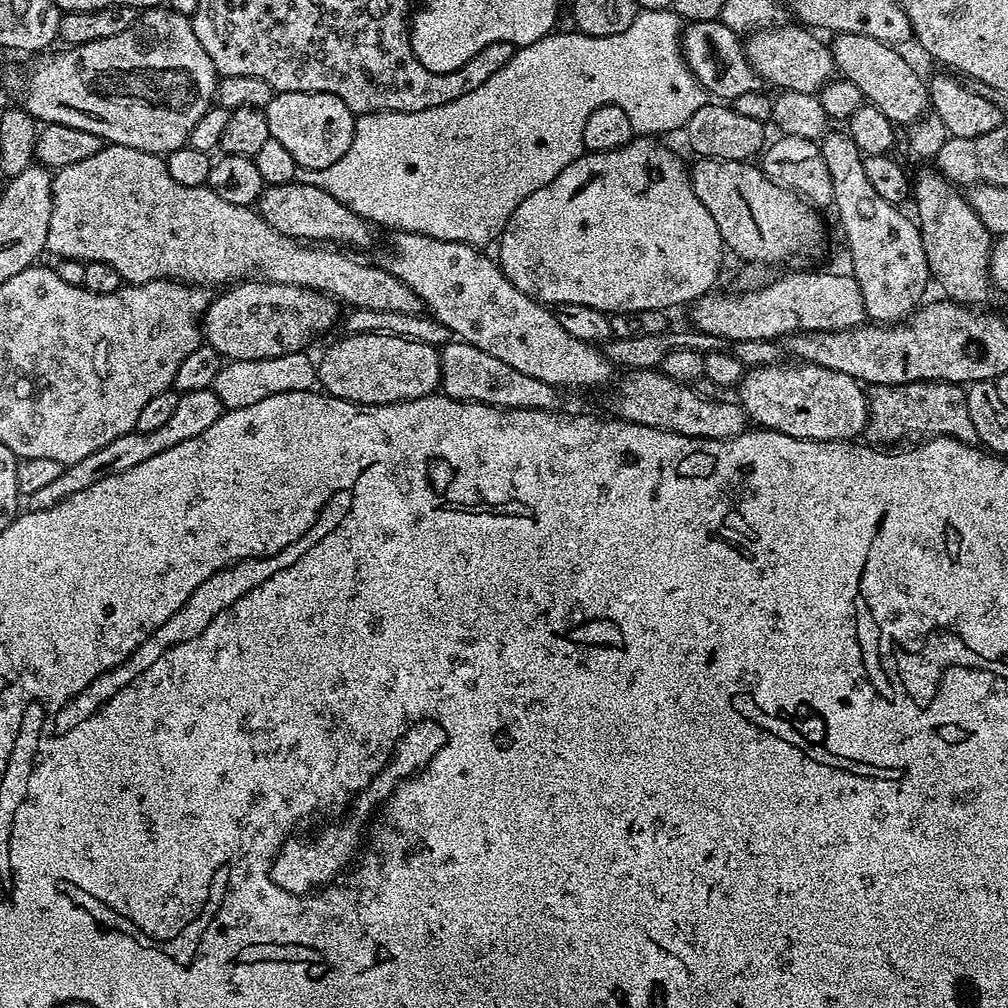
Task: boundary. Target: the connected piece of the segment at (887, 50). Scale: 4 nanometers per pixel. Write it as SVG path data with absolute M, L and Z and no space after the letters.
M845 32L835 33L830 40L832 61L836 64L836 72L843 79L853 83L861 91L863 99L869 105L876 107L886 118L892 120L893 125L900 126L900 124L904 124L904 126L911 126L929 111L929 85L926 83L925 77L920 77L908 65L906 57L899 56L890 45L884 43L883 39L875 40L858 34L846 34Z

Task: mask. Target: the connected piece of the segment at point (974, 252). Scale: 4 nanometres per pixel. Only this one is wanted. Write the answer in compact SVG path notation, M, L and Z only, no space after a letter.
M932 166L920 169L912 178L912 200L916 202L914 211L918 228L921 232L922 244L926 260L929 264L931 275L940 282L944 288L943 292L949 299L956 303L969 306L978 306L984 301L990 290L992 291L991 276L989 270L989 254L994 243L993 233L985 226L977 212L969 206L967 197L961 192L957 185L945 179L941 173Z

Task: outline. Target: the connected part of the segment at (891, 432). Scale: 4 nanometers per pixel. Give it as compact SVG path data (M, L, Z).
M919 380L914 383L904 383L904 384L878 384L871 385L867 391L868 398L868 409L869 409L869 422L865 428L864 436L865 439L876 446L886 446L888 442L896 442L910 434L916 434L920 437L918 438L931 438L934 436L946 436L952 437L955 440L962 441L963 444L975 444L979 443L977 438L977 431L974 428L974 424L970 419L970 412L966 407L965 400L965 389L959 384L947 383L945 380Z

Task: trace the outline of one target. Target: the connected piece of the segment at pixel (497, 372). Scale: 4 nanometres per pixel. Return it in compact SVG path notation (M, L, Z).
M459 338L449 339L440 348L440 388L443 395L462 400L470 404L489 404L495 408L521 408L522 410L553 411L557 407L557 389L542 382L542 378L530 378L530 374L522 374L522 370L514 370L514 366L494 358L494 354L486 354L486 350L478 350L478 346L470 346Z

